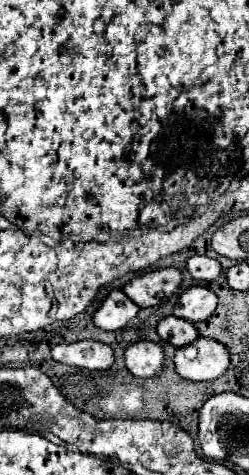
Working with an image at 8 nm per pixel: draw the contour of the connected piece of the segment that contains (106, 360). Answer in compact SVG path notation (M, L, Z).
M81 340L75 344L57 344L51 350L53 360L85 370L109 370L115 362L111 346L95 340Z

